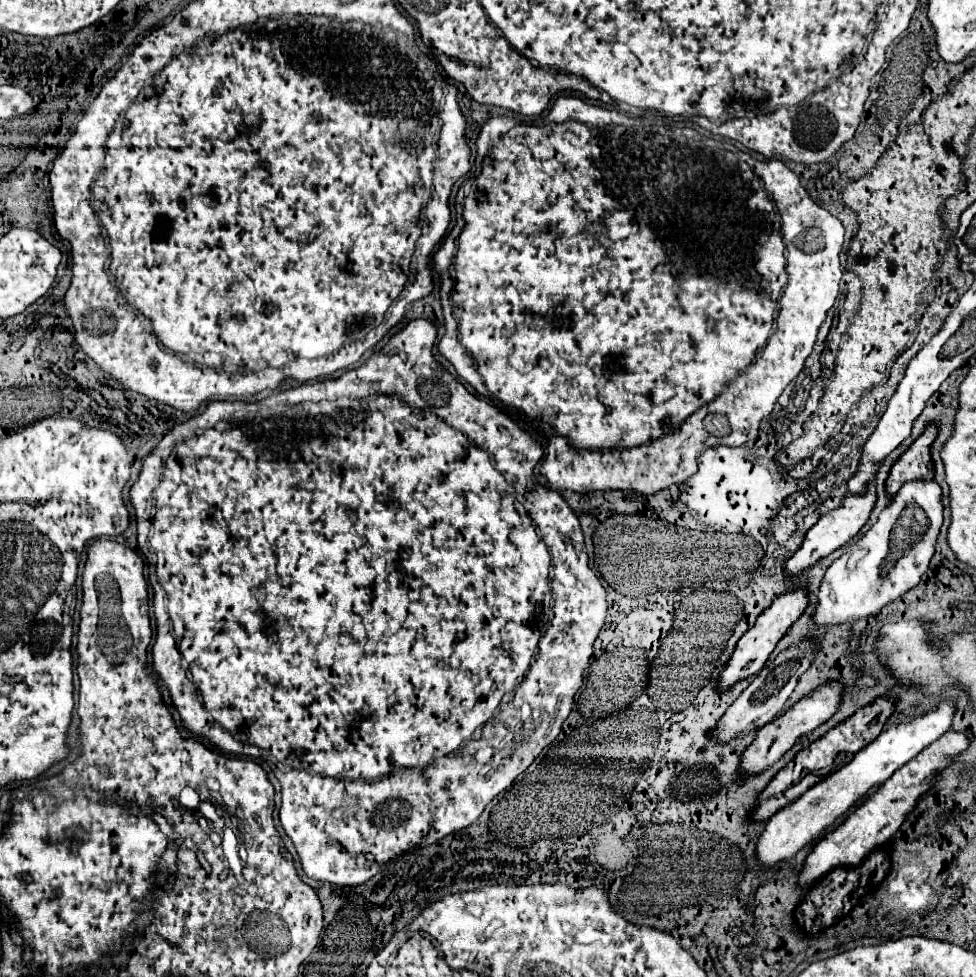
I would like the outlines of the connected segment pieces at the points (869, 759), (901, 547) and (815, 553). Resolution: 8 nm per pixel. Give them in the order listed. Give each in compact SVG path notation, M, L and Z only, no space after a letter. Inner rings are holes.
M941 700L935 710L927 710L911 720L891 724L871 744L859 750L849 764L835 770L835 774L831 772L831 776L825 776L819 784L811 786L805 794L801 794L799 800L787 804L769 818L765 832L757 842L757 860L763 866L771 866L795 856L799 848L815 840L825 826L833 824L837 816L847 812L875 784L877 786L883 784L897 768L913 760L923 748L927 748L931 742L943 736L951 728L953 716L955 716L955 700Z
M915 480L903 484L899 492L891 498L889 506L879 514L879 520L863 534L861 540L851 544L847 552L837 558L825 572L819 590L819 604L815 612L815 622L823 624L841 624L853 622L863 616L877 614L885 604L897 600L901 594L919 584L921 576L927 572L929 562L935 554L935 542L939 536L939 528L943 524L943 502L941 502L941 486L935 480ZM909 504L909 530L907 540L897 540L895 550L901 554L893 554L893 528L897 526L901 514ZM917 514L927 520L927 526L919 526Z
M871 484L869 492L863 492L863 496L845 494L841 506L837 506L835 510L823 514L821 520L807 532L807 536L805 536L801 548L795 552L793 558L787 560L785 572L787 572L789 576L797 576L797 574L801 574L801 572L807 572L811 564L819 562L823 556L835 552L839 546L843 546L845 542L849 542L849 540L863 528L863 524L869 520L869 514L871 514L871 510L873 510L873 506L875 506L875 500L877 500L877 488L875 488L875 484Z

